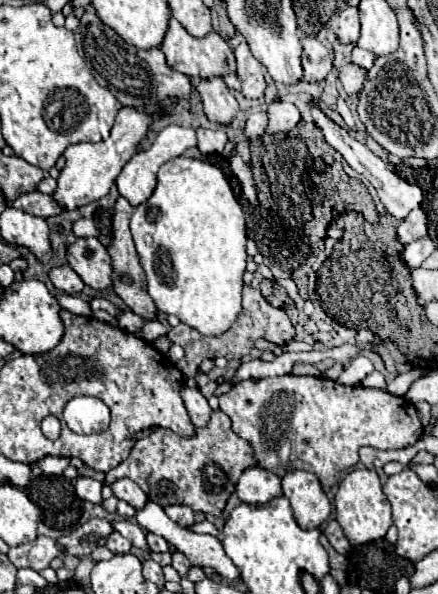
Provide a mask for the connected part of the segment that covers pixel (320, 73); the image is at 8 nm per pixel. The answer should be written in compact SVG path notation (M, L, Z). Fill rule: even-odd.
M311 36L301 38L301 44L303 44L303 70L305 70L303 80L319 82L327 78L327 74L333 68L333 58L329 50L317 38L311 38Z

